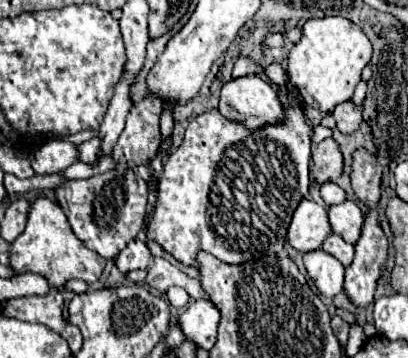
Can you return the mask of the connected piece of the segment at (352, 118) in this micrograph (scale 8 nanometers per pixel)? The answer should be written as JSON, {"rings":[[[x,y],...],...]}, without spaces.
{"rings":[[[344,102],[344,104],[338,106],[338,110],[348,110],[348,112],[334,112],[334,116],[336,116],[338,122],[346,122],[346,126],[340,124],[340,130],[342,130],[344,134],[354,132],[354,130],[360,126],[360,122],[362,122],[362,112],[360,112],[360,108],[354,106],[352,102]]]}

